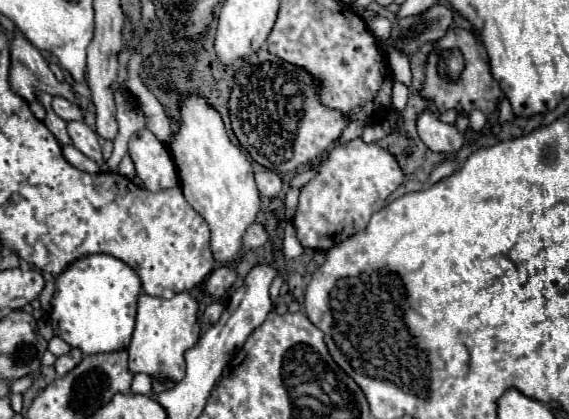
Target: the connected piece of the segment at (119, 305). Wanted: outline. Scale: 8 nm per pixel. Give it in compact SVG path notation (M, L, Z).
M103 253L81 257L69 263L67 269L55 279L55 293L51 299L53 317L57 319L55 333L83 353L127 349L135 327L139 293L141 281L137 273L123 261Z

